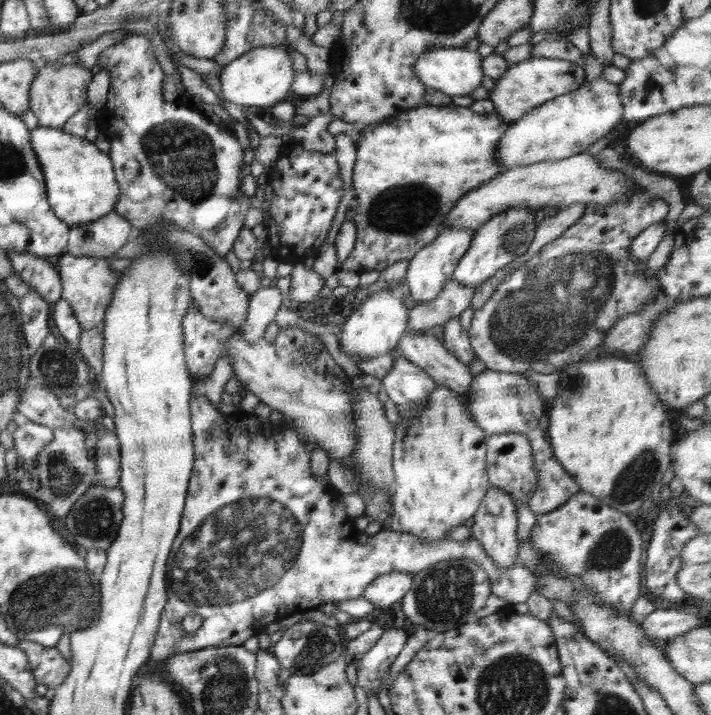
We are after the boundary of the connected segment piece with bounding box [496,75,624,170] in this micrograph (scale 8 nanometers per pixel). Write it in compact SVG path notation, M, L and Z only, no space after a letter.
M600 75L572 92L544 102L520 120L512 121L498 142L497 164L508 170L542 161L558 161L584 153L594 142L603 136L609 136L623 119L624 107L618 86L619 84Z

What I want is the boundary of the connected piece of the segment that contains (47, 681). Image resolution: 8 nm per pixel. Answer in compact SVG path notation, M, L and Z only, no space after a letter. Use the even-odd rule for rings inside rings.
M66 632L56 647L44 649L36 642L21 638L17 648L27 655L29 668L37 684L57 689L66 681L72 664L70 634Z

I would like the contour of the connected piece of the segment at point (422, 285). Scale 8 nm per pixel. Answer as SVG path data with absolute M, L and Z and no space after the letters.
M469 228L445 230L409 259L404 283L410 289L410 295L418 304L432 301L440 293L440 290L452 280L454 269L460 258L468 250L475 232L475 230L469 230Z

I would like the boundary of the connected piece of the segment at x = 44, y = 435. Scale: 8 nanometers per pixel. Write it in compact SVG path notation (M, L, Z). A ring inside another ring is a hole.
M22 421L13 433L14 450L25 471L38 466L38 454L53 440L53 430L32 421Z

